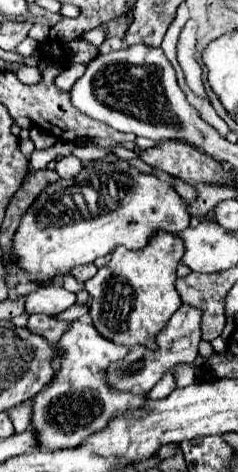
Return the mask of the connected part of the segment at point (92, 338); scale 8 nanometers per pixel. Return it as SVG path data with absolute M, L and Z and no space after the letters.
M80 320L70 322L70 328L60 338L62 352L62 370L58 378L46 386L42 392L38 392L34 400L34 416L32 424L38 432L38 448L46 452L54 452L58 448L74 448L82 440L86 440L90 434L106 428L108 420L116 416L118 412L126 412L132 408L140 408L144 396L132 396L132 394L118 394L110 390L102 378L102 372L110 362L116 362L124 357L129 349L120 344L114 344L94 332L92 324L84 324Z

